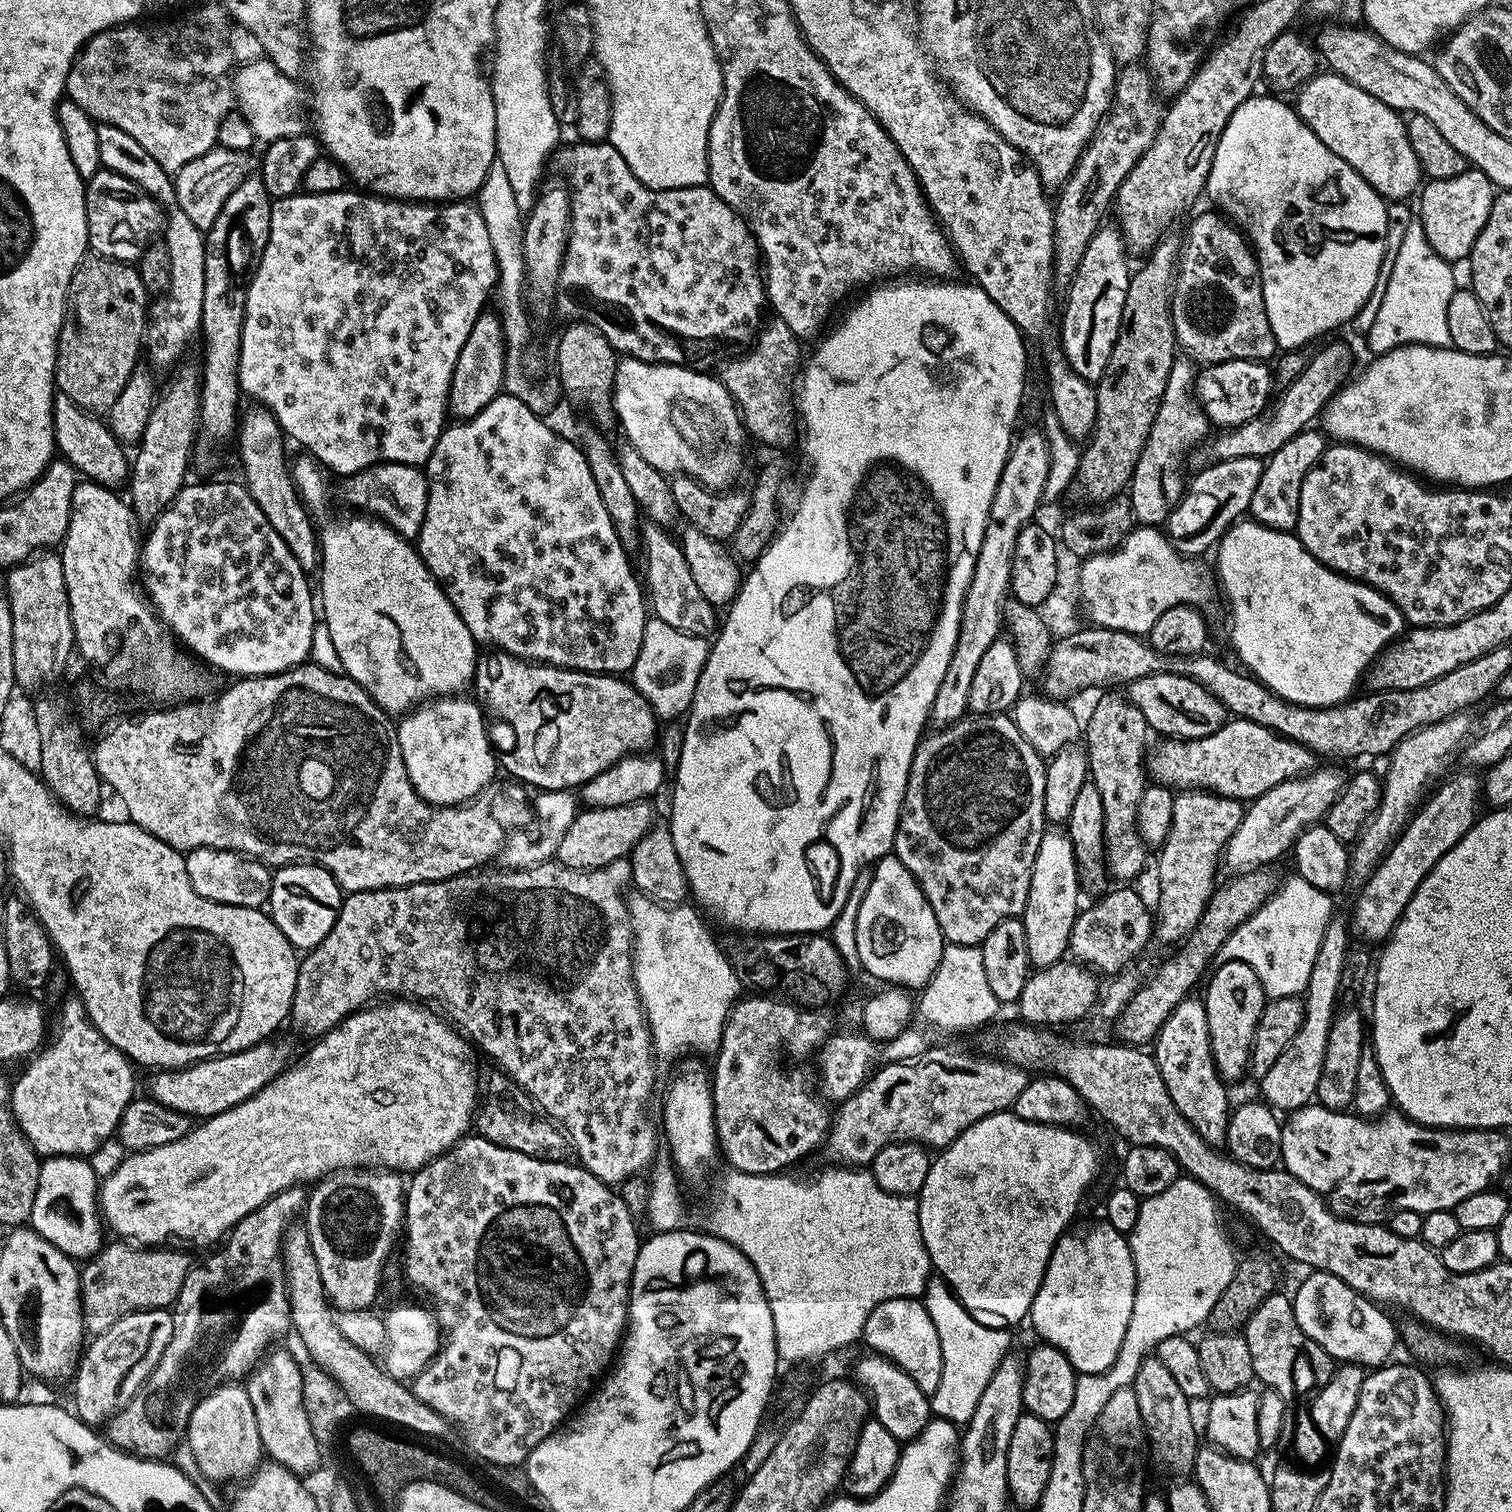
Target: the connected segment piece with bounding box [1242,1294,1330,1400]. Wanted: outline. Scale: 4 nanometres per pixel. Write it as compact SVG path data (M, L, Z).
M1275 1294L1250 1318L1242 1335L1248 1340L1250 1355L1254 1358L1256 1380L1264 1383L1265 1389L1277 1392L1283 1399L1289 1399L1295 1384L1304 1388L1308 1384L1308 1371L1319 1364L1329 1363L1330 1358L1309 1342L1296 1321L1296 1310L1291 1299Z

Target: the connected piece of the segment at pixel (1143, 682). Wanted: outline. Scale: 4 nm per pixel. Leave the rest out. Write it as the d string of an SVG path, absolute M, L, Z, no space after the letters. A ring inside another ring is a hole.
M1163 672L1135 680L1127 689L1127 699L1142 712L1149 729L1174 740L1205 740L1227 724L1228 711L1206 688L1185 676Z

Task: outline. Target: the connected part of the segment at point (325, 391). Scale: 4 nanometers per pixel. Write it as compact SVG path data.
M360 190L317 196L297 194L277 200L272 206L270 242L246 298L246 322L240 351L241 393L245 397L253 396L257 405L267 408L279 422L285 437L289 441L297 440L308 451L305 453L319 461L329 473L337 472L343 478L351 478L380 464L409 464L415 468L427 465L450 420L448 399L455 367L466 342L470 340L475 323L489 307L488 295L493 295L498 278L499 267L493 243L490 242L483 214L475 203L405 202L365 194Z

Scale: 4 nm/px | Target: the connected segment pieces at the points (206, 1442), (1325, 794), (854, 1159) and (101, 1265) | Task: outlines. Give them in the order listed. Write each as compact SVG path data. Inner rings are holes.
M225 1386L208 1393L190 1418L186 1444L192 1447L192 1456L201 1474L216 1484L228 1484L231 1480L244 1482L255 1476L266 1453L247 1387Z
M1328 767L1332 768L1320 768L1307 776L1288 780L1249 805L1242 826L1225 848L1224 864L1231 869L1231 873L1254 872L1272 866L1284 853L1289 853L1295 847L1304 830L1327 817L1346 785L1345 776L1334 769L1337 767Z
M932 1046L925 1051L924 1055L919 1056L916 1060L912 1060L908 1064L885 1063L883 1065L884 1069L881 1072L879 1069L860 1091L855 1092L852 1097L839 1105L840 1112L838 1108L832 1121L832 1130L828 1134L826 1152L829 1152L836 1159L833 1161L840 1166L870 1166L878 1158L878 1154L882 1154L882 1150L886 1150L886 1146L890 1146L891 1144L913 1142L922 1144L929 1150L949 1148L959 1136L966 1134L966 1130L970 1130L978 1122L982 1122L991 1116L997 1116L999 1112L1012 1112L1015 1109L1018 1098L1022 1098L1022 1094L1028 1089L1030 1083L1029 1073L1025 1069L1016 1067L1015 1064L1009 1062L1007 1059L999 1059L991 1060L988 1056L975 1056L974 1053L963 1052L960 1048L935 1048L935 1046Z
M109 1243L81 1271L84 1324L93 1337L105 1333L128 1314L171 1309L179 1301L185 1278L194 1268L194 1262L184 1253L187 1251L178 1248L133 1248L115 1243Z

